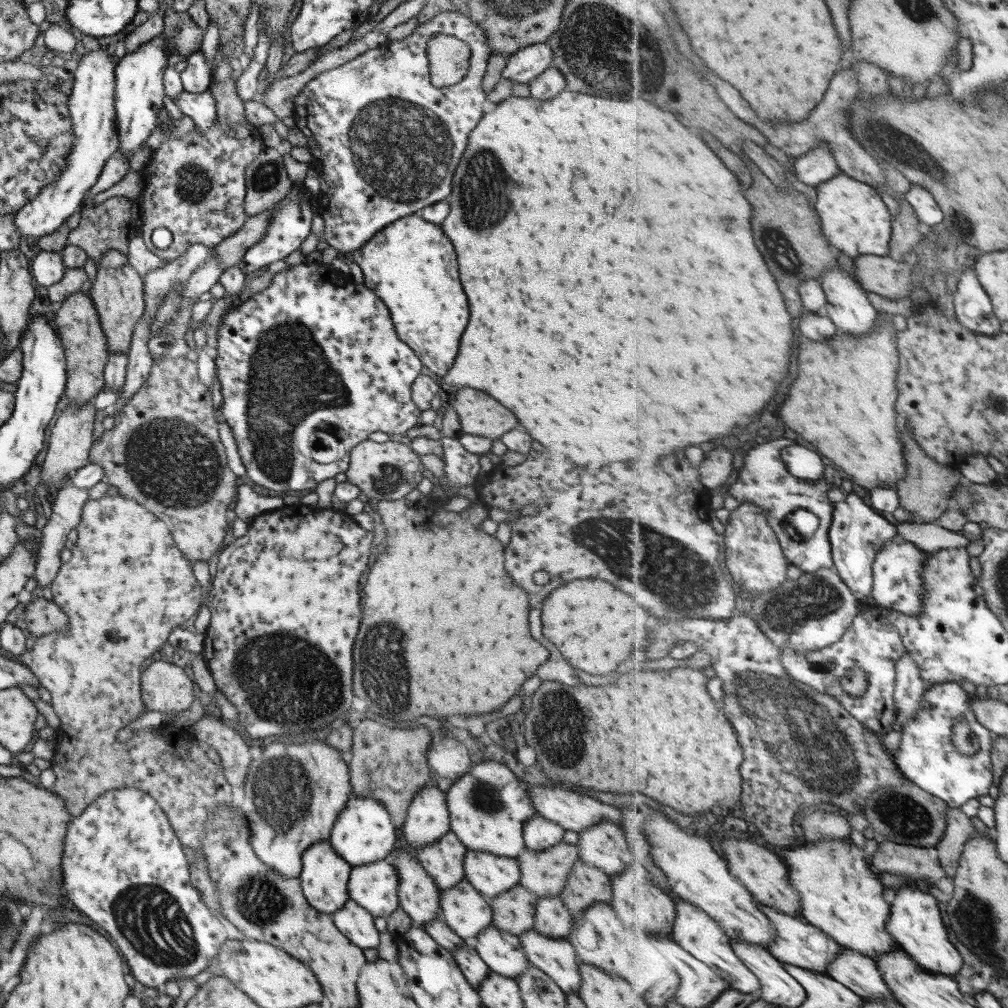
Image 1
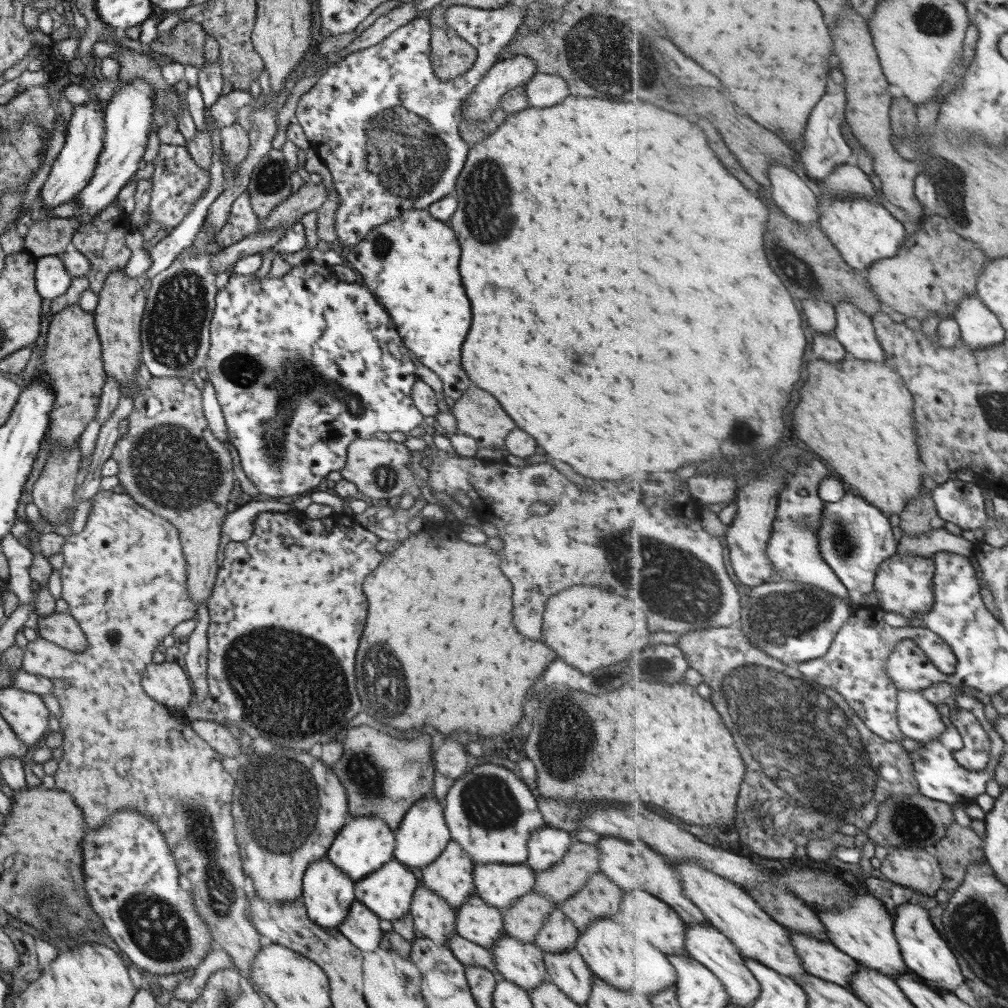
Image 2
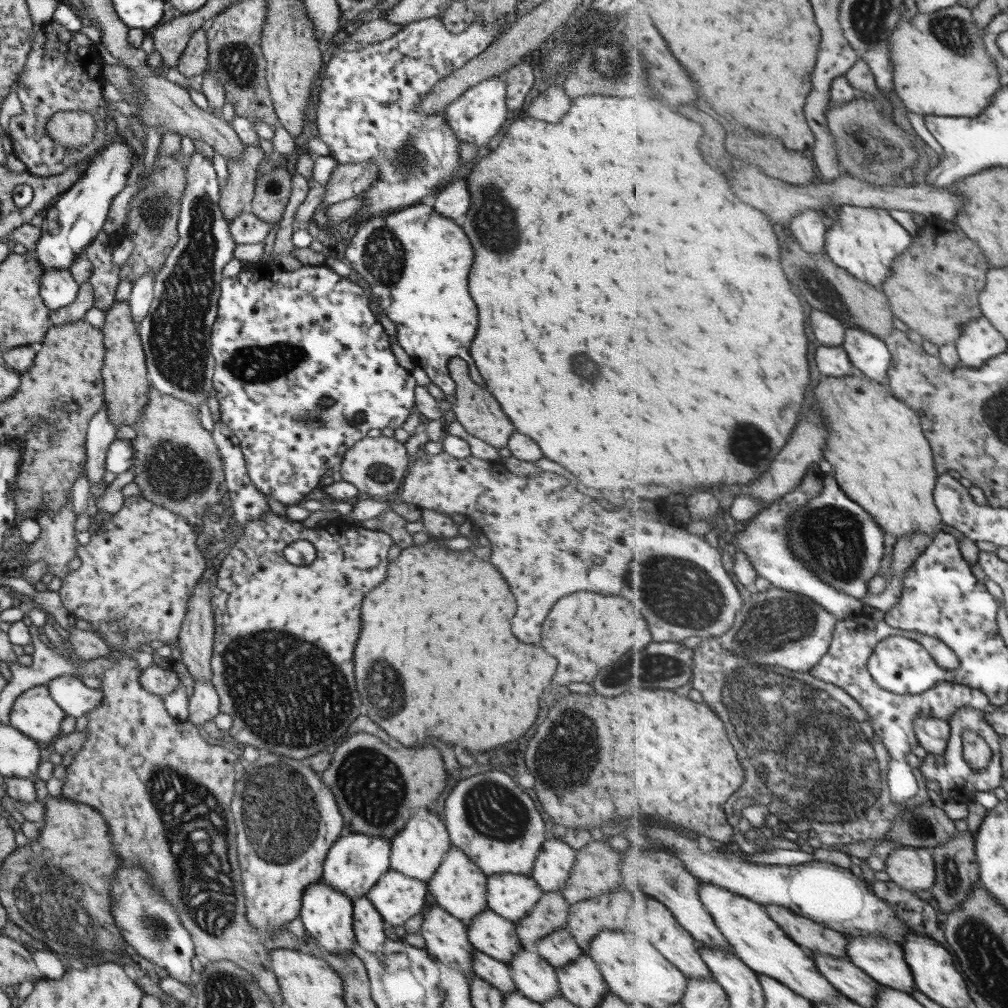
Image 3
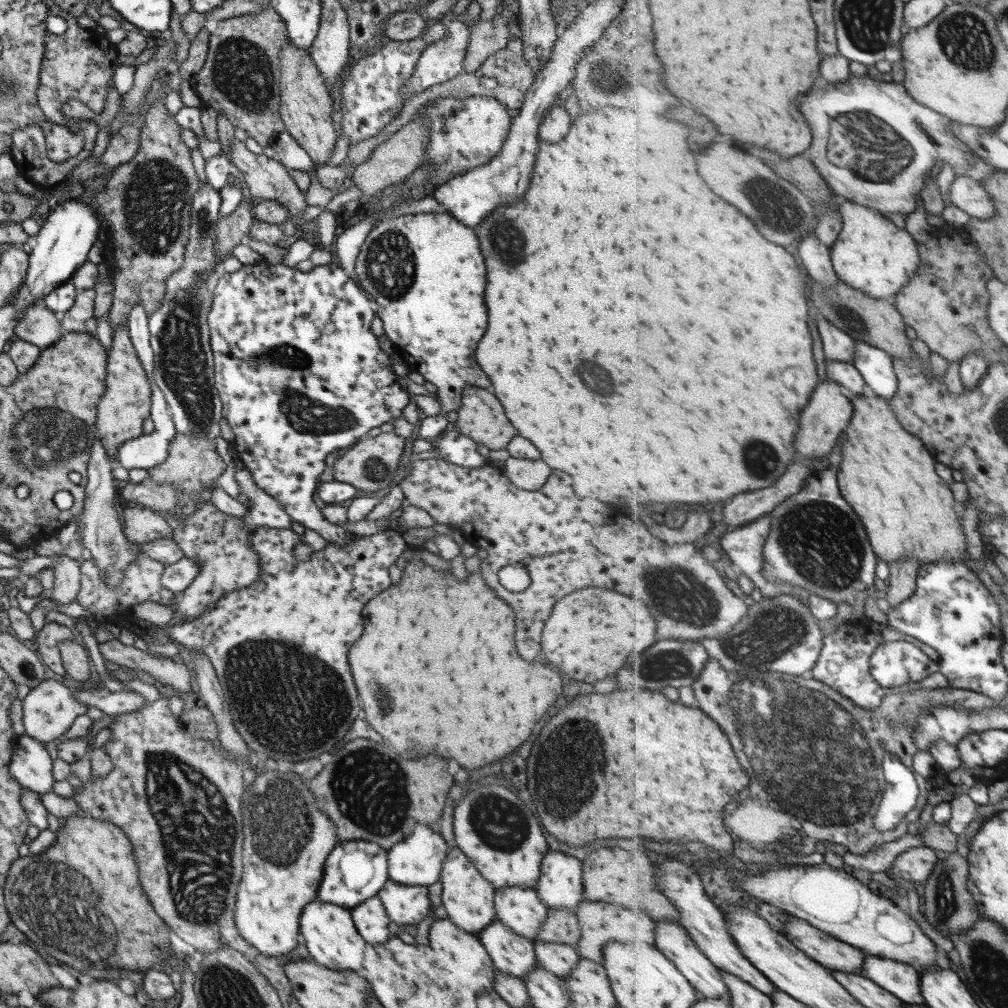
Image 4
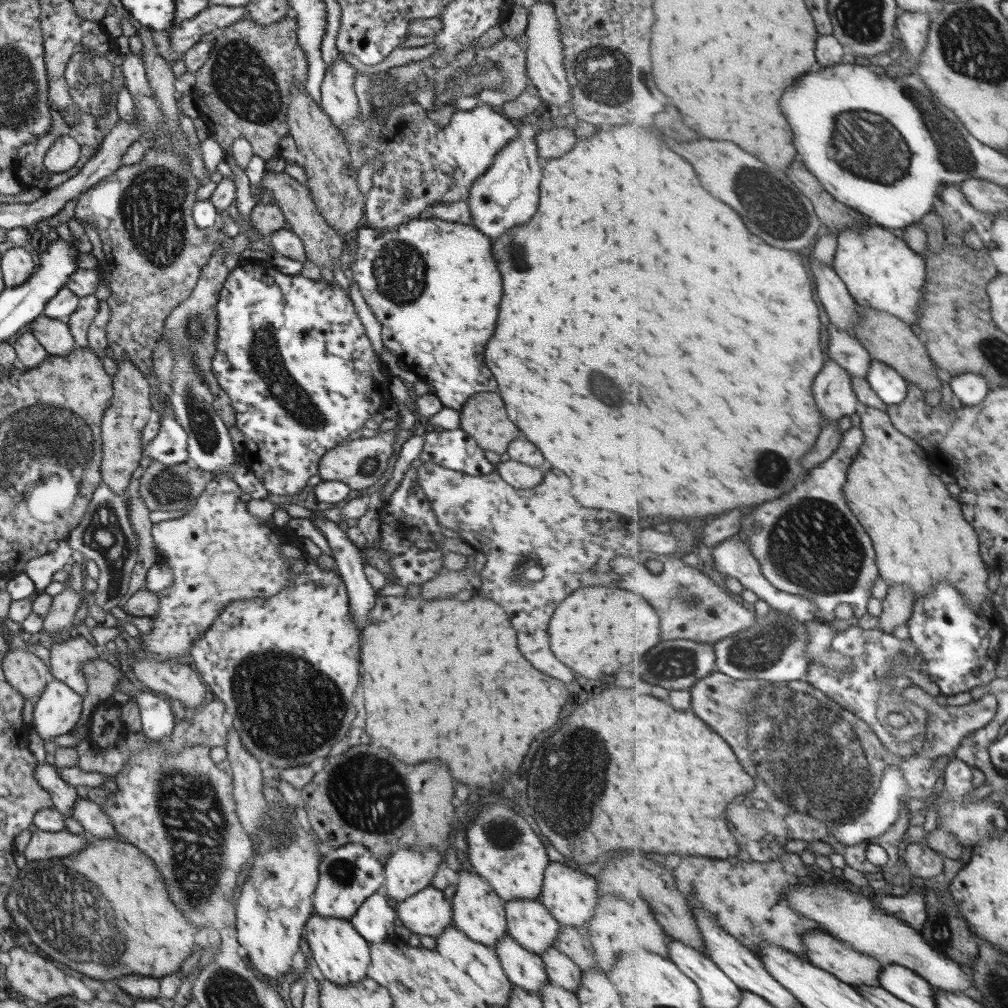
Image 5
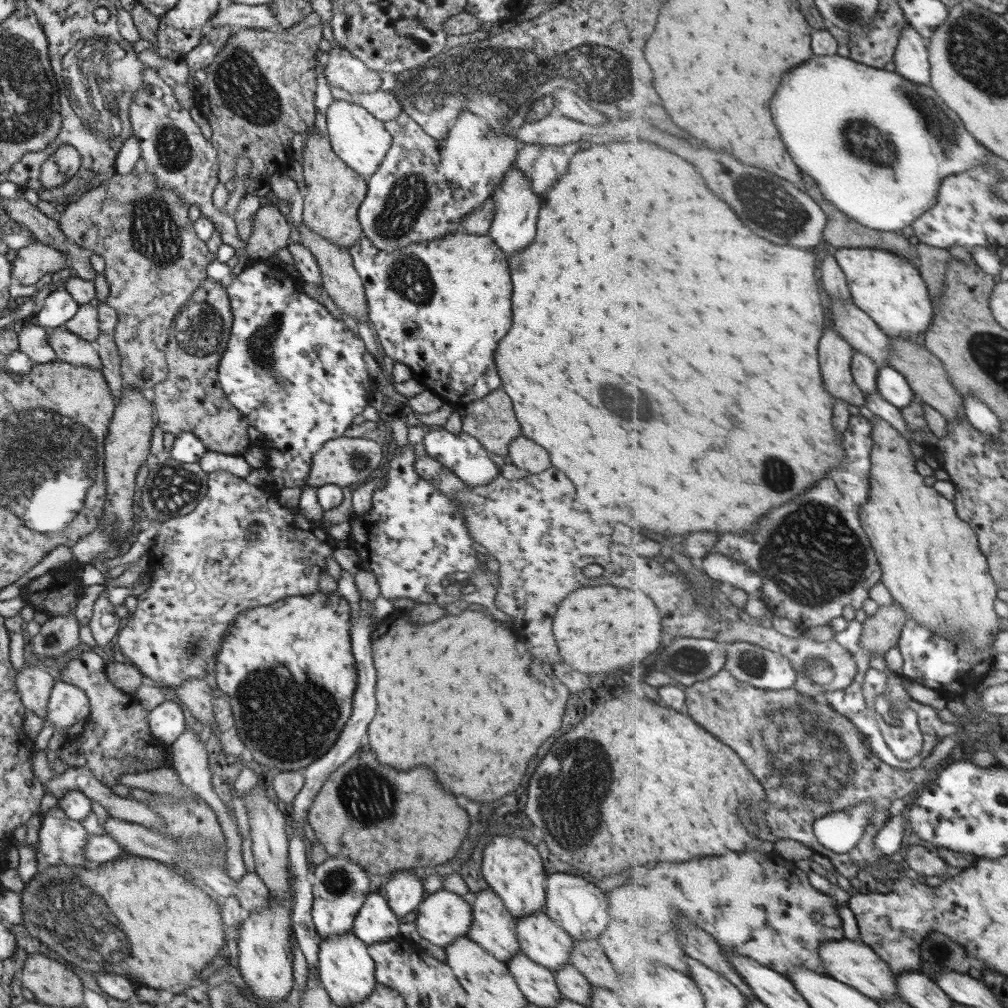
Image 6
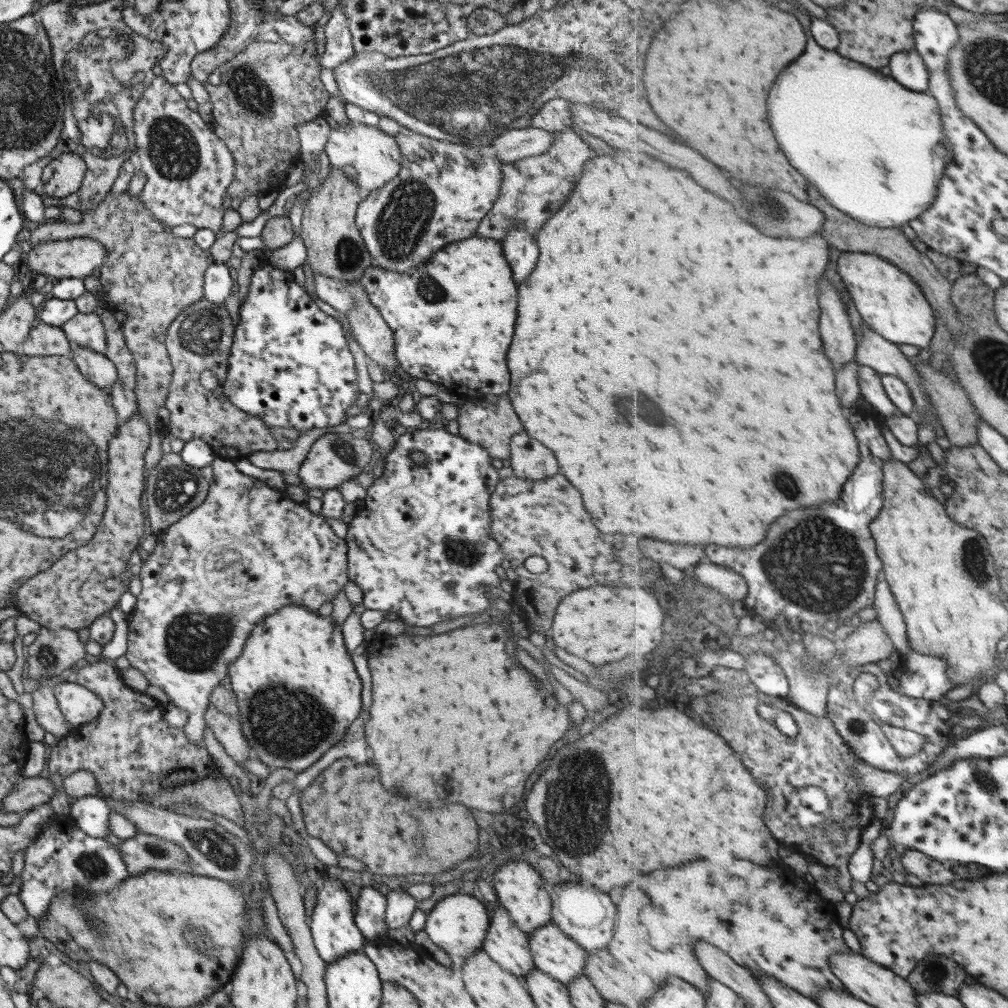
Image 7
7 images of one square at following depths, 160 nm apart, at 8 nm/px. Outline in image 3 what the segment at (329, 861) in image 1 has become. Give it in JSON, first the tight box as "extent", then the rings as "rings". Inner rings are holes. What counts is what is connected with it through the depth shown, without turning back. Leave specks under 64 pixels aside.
{"extent":[298,880,359,957],"rings":[[[321,880],[303,889],[298,912],[302,926],[308,937],[311,937],[312,941],[328,953],[346,957],[359,950],[352,931],[352,901],[345,894],[328,887]]]}

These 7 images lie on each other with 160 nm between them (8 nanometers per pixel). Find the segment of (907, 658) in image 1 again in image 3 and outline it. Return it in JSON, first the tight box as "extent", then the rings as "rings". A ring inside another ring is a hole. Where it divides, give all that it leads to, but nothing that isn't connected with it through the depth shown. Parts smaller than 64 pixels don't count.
{"extent":[914,713,950,754],"rings":[[[921,713],[914,720],[918,742],[927,753],[945,754],[950,745],[950,722],[939,717]]]}

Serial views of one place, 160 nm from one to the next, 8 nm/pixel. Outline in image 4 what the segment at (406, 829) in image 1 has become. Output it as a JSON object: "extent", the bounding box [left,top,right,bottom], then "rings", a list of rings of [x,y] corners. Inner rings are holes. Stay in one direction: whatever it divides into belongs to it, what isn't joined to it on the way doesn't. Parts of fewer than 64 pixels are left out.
{"extent":[386,824,447,886],"rings":[[[425,824],[415,825],[401,842],[386,851],[388,878],[397,884],[401,883],[404,885],[427,886],[437,882],[447,851],[447,844],[436,828],[429,828]]]}

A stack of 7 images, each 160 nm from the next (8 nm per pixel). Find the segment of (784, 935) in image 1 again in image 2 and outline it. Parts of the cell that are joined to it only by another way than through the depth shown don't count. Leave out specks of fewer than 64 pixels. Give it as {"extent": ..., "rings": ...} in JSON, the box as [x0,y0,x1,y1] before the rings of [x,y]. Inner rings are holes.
{"extent":[791,931,860,991],"rings":[[[793,931],[791,937],[808,974],[852,991],[854,974],[858,972],[860,962],[831,941]]]}

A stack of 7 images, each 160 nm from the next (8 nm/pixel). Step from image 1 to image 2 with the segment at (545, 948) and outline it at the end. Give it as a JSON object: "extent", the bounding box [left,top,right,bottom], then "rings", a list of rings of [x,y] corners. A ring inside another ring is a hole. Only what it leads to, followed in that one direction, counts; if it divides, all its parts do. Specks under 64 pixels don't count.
{"extent":[542,948,593,1007],"rings":[[[574,948],[558,953],[542,951],[542,959],[547,980],[583,1007],[589,996],[593,974],[579,953]]]}

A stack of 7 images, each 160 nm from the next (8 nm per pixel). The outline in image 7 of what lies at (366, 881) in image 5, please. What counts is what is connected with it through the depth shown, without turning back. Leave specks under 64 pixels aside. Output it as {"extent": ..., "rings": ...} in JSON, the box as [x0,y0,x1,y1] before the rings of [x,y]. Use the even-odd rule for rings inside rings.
{"extent":[307,877,365,964],"rings":[[[323,877],[323,882],[316,891],[315,904],[307,918],[312,943],[325,964],[345,956],[347,953],[358,953],[365,945],[365,938],[355,926],[351,913],[352,903],[349,891],[341,880],[335,877]]]}

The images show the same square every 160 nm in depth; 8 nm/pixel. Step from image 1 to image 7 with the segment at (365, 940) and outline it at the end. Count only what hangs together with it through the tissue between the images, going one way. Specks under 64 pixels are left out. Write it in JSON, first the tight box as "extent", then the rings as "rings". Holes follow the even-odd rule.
{"extent":[355,885,388,940],"rings":[[[375,885],[362,887],[355,898],[355,926],[360,930],[365,940],[376,940],[386,936],[388,926],[385,918],[386,898],[377,891]]]}

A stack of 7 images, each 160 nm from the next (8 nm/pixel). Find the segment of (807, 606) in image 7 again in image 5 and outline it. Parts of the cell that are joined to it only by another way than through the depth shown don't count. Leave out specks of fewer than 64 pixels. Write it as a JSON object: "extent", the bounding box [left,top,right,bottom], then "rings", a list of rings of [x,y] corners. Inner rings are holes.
{"extent":[737,423,881,622],"rings":[[[861,423],[850,427],[844,432],[833,458],[815,467],[805,482],[787,494],[787,500],[783,496],[761,504],[743,520],[743,528],[737,534],[749,544],[771,584],[779,590],[812,600],[819,608],[819,618],[815,620],[820,622],[835,620],[835,610],[843,604],[849,605],[857,618],[863,616],[867,613],[871,586],[881,578],[871,538],[847,506],[845,495],[850,466],[865,441]]]}

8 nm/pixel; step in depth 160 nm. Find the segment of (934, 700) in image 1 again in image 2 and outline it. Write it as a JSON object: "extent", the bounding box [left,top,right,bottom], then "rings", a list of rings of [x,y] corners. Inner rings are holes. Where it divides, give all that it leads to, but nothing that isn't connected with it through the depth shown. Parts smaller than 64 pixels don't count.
{"extent":[910,693,1005,805],"rings":[[[959,693],[954,698],[961,708],[970,710],[980,720],[983,728],[988,732],[992,742],[991,760],[987,768],[983,770],[967,770],[956,758],[957,751],[964,746],[959,729],[953,724],[951,720],[951,704],[943,703],[938,706],[940,710],[942,721],[946,723],[946,731],[934,741],[926,743],[919,743],[919,746],[912,750],[910,755],[914,759],[914,773],[918,779],[920,792],[925,796],[936,801],[949,803],[950,805],[968,804],[975,802],[975,799],[981,794],[987,792],[987,784],[996,778],[996,768],[1001,760],[1003,748],[1005,748],[1005,739],[996,731],[994,724],[991,724],[985,716],[985,704],[965,693]]]}

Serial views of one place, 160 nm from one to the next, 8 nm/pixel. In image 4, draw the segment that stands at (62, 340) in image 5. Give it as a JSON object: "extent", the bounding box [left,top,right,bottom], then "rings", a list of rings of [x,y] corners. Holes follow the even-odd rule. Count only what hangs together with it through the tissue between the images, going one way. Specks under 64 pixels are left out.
{"extent":[12,302,63,350],"rings":[[[43,302],[29,304],[12,328],[13,339],[24,340],[40,350],[53,346],[63,335],[59,316],[51,312]]]}

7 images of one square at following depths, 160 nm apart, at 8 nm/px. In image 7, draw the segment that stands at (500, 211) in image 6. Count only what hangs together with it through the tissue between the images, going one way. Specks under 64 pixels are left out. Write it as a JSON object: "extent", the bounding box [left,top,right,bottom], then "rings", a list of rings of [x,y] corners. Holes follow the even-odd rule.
{"extent":[499,225,537,280],"rings":[[[513,225],[499,243],[507,264],[511,266],[513,280],[525,280],[537,260],[537,246],[531,235],[521,225]]]}

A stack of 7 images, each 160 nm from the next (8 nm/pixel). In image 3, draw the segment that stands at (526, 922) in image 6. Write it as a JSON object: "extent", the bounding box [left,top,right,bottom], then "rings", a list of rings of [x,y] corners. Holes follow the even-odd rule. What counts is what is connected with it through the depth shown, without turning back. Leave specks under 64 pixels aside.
{"extent":[486,873,542,924],"rings":[[[503,873],[486,877],[486,908],[513,924],[527,916],[542,893],[527,875]]]}

